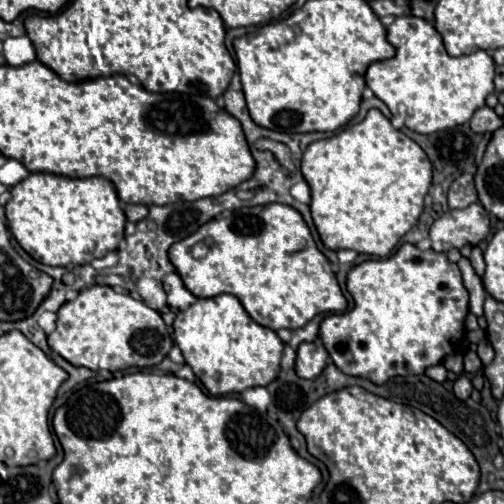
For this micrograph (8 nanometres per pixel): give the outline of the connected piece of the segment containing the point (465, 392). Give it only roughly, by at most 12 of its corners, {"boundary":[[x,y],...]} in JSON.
{"boundary":[[460,375],[454,383],[454,393],[468,399],[472,393],[472,381]]}

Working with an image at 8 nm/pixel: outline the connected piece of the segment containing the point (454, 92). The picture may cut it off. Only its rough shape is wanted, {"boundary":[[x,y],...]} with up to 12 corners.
{"boundary":[[396,17],[396,55],[366,85],[412,131],[464,125],[494,93],[486,51],[450,57],[434,25]]}

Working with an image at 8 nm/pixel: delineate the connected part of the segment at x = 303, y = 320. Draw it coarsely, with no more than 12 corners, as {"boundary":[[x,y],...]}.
{"boundary":[[226,211],[168,251],[272,331],[348,307],[300,213]]}

